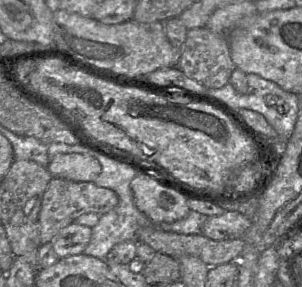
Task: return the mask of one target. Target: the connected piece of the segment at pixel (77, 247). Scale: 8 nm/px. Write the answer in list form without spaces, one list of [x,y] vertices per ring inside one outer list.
[[[74,222],[63,228],[51,244],[59,258],[81,255],[84,253],[91,236],[92,230],[90,227]]]

